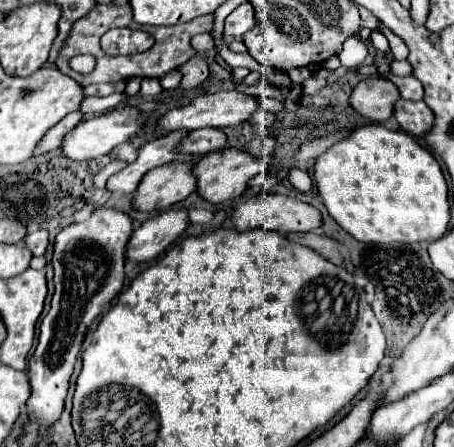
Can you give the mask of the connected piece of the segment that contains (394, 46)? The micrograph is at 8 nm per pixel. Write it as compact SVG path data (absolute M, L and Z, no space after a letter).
M379 24L379 32L381 32L381 34L385 34L385 38L389 40L389 48L391 48L391 52L393 52L395 60L405 60L405 58L407 58L407 54L409 54L407 44L405 44L399 36L395 36L391 30L387 30L387 26L383 26L383 24Z

